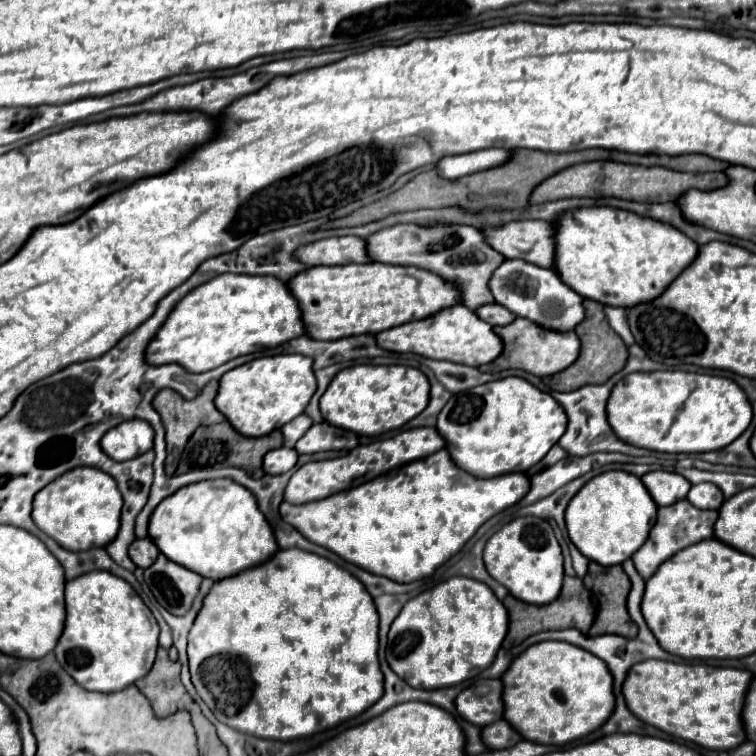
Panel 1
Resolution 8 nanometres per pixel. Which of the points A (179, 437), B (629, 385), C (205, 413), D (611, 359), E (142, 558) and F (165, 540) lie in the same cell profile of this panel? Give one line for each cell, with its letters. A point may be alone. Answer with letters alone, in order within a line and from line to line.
A C
B
D
E
F

